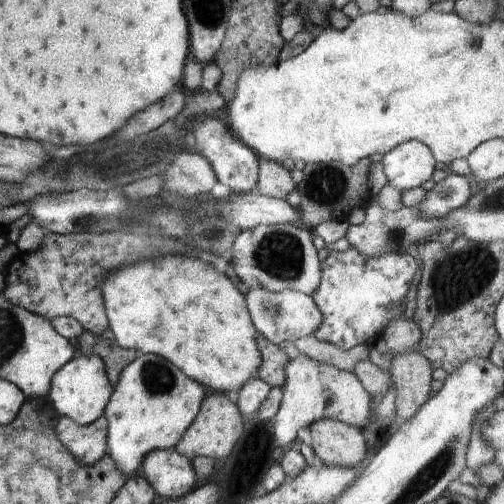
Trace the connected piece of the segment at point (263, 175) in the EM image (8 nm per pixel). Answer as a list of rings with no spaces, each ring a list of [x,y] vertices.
[[[259,160],[259,178],[257,188],[262,195],[280,200],[286,199],[288,194],[296,188],[290,172],[282,163],[272,160]]]

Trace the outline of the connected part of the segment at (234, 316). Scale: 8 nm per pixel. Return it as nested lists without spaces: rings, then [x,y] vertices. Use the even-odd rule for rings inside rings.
[[[164,256],[148,262],[136,260],[104,280],[103,304],[109,328],[122,348],[162,356],[180,368],[188,378],[202,384],[208,393],[235,396],[252,376],[257,376],[262,364],[257,345],[258,332],[254,328],[245,295],[224,276],[221,267],[214,268],[203,257]]]

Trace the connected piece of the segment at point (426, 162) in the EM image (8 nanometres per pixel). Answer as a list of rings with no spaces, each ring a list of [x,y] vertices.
[[[416,139],[398,144],[382,158],[387,183],[401,193],[430,180],[435,164],[430,148]]]

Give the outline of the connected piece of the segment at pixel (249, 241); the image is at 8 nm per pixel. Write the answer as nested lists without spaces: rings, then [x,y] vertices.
[[[301,224],[258,225],[240,231],[234,238],[229,258],[238,278],[250,289],[266,288],[270,292],[280,292],[290,288],[312,296],[321,280],[321,262],[313,238],[311,229]]]

